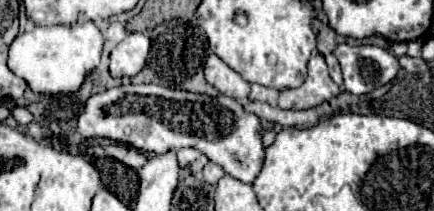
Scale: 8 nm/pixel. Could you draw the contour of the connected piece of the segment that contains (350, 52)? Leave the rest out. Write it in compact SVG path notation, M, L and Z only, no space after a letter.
M338 44L334 56L344 74L344 88L356 96L388 84L400 70L398 60L378 46Z

